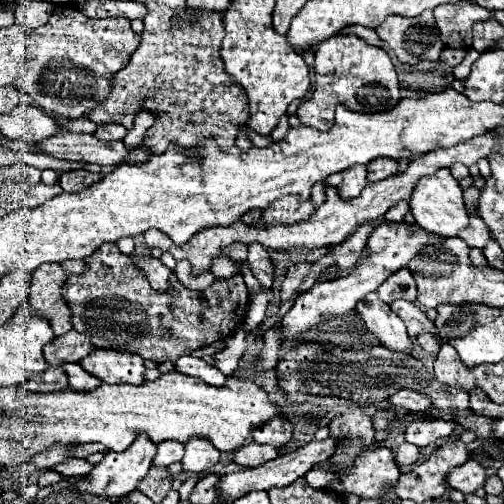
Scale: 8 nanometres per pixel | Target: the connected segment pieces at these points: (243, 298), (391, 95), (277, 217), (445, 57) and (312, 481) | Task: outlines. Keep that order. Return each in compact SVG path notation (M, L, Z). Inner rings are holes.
M103 245L85 261L85 273L67 279L63 297L73 313L73 329L85 333L95 347L137 353L155 363L175 363L181 355L191 355L217 339L233 335L245 323L249 291L241 273L217 279L203 291L185 289L171 275L171 287L159 293L151 289L139 269L131 267L131 259L117 245ZM125 295L133 303L125 303Z
M333 35L319 43L315 51L315 81L317 87L313 97L297 107L301 125L313 129L329 129L337 105L345 105L357 113L377 113L391 109L401 99L397 73L389 55L357 35Z
M279 197L267 209L263 209L265 225L293 225L311 217L315 207L311 201L301 201L299 197Z
M447 47L447 49L443 49L441 51L441 61L443 63L447 63L449 67L457 67L461 61L463 61L463 57L465 57L465 49L451 49L451 47Z
M313 467L313 469L307 471L305 479L307 479L307 483L309 483L311 487L315 487L315 489L325 489L327 485L331 485L331 483L337 479L337 475L333 473L333 469Z

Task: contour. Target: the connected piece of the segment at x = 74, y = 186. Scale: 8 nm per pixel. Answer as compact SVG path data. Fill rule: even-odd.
M81 169L81 171L69 171L69 173L63 173L59 177L59 185L63 191L67 193L79 193L83 189L87 189L89 185L97 183L101 179L99 173L89 173L87 169Z

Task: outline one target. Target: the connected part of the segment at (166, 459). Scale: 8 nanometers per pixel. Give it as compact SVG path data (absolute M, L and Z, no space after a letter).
M163 441L157 445L157 457L153 461L153 465L171 465L175 461L183 459L183 445L179 441Z

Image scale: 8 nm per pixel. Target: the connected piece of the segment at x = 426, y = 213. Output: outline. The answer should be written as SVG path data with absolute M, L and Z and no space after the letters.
M439 169L433 175L421 177L421 181L417 181L411 199L409 199L409 207L411 213L417 221L417 225L421 225L427 231L433 233L443 233L447 237L455 237L461 229L465 229L469 225L469 215L463 203L463 191L457 183L457 179L449 173L449 169Z

